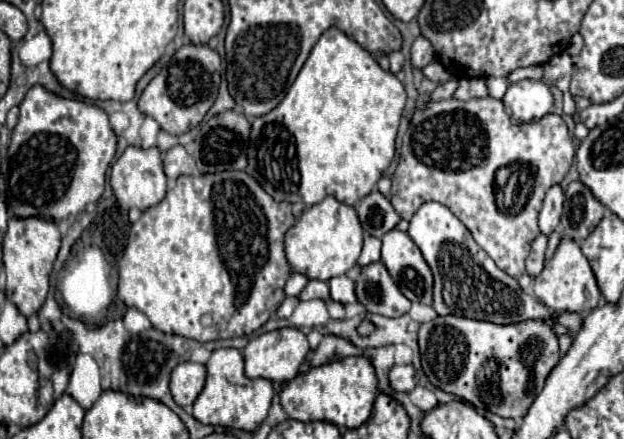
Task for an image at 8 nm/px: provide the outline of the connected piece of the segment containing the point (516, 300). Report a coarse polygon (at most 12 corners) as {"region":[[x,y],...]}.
{"region":[[445,205],[409,221],[433,307],[499,323],[549,319]]}

